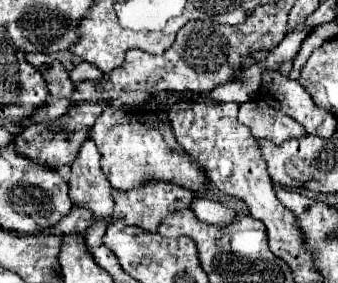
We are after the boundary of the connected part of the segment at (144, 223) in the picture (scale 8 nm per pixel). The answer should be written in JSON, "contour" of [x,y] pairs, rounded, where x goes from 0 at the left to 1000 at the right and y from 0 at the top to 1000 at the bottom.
{"contour":[[[456,633],[456,640],[438,640],[438,647],[414,654],[408,668],[337,675],[337,753],[325,760],[325,788],[367,781],[373,795],[396,795],[396,802],[414,802],[420,816],[456,823],[462,802],[479,788],[479,774],[497,753],[556,739],[562,717],[568,717],[568,703],[574,703],[568,675],[556,675],[544,661],[527,661],[515,647],[497,647],[497,640]]]}

